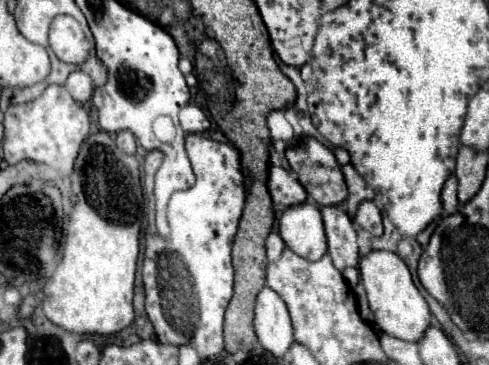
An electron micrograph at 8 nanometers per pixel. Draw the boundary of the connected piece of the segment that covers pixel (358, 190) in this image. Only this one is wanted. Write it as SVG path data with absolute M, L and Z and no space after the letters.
M352 164L342 166L342 172L344 172L346 184L348 184L348 200L344 202L344 208L346 208L348 216L354 218L358 204L362 200L372 200L374 198L374 188L364 182L364 178L352 168Z

